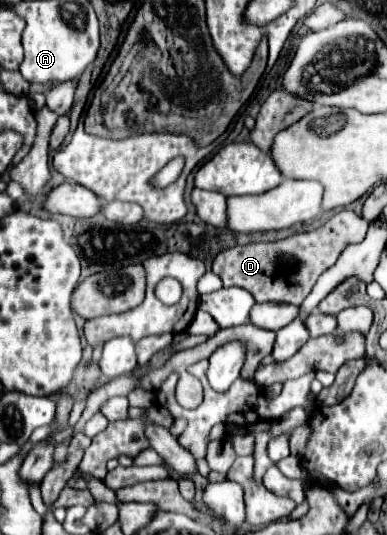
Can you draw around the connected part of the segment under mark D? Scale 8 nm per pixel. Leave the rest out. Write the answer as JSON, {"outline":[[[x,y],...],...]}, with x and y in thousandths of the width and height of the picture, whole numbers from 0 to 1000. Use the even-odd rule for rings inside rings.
{"outline":[[[881,391],[866,398],[840,421],[773,436],[757,443],[742,443],[716,454],[643,454],[643,458],[612,458],[597,465],[571,469],[550,484],[550,510],[561,510],[576,525],[581,536],[623,536],[638,540],[664,566],[752,566],[752,570],[778,570],[783,559],[804,548],[819,518],[850,503],[886,462],[907,454],[928,454],[943,447],[943,436],[953,428],[953,417],[933,409],[912,391]],[[721,473],[736,473],[773,492],[762,495],[716,495],[711,484]]]}

